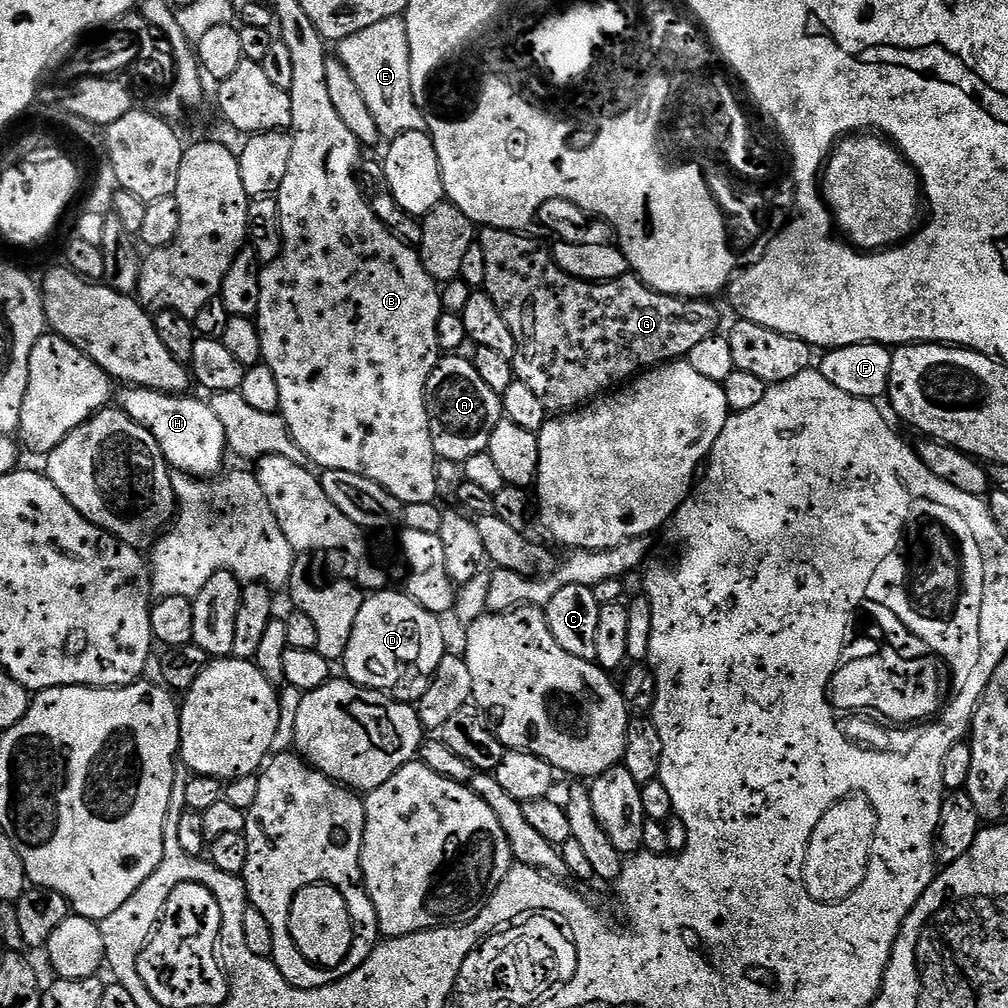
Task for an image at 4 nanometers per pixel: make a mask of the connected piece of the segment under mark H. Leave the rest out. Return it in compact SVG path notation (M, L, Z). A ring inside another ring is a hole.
M131 386L125 387L123 389L124 393L121 394L120 400L118 396L119 407L124 409L124 413L134 422L138 422L143 426L146 431L153 436L158 442L158 446L162 450L164 455L164 461L168 463L169 469L175 470L177 472L184 472L188 476L195 476L197 478L216 478L221 475L222 469L220 467L224 464L224 454L229 451L227 444L226 431L222 428L222 423L218 420L218 415L214 414L211 403L205 402L204 404L200 400L191 400L191 395L188 394L169 394L167 392L155 392L149 388L134 388Z

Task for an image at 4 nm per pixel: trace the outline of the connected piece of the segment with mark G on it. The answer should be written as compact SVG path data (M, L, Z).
M484 228L479 233L478 243L482 246L482 254L486 254L486 282L483 291L487 292L489 298L498 306L502 318L506 318L506 326L516 339L516 357L514 367L516 370L516 379L521 380L538 398L542 398L542 406L546 406L549 413L563 414L569 410L575 410L605 394L611 393L617 386L631 381L637 374L649 369L659 368L661 364L671 364L673 360L683 360L706 338L717 335L720 324L720 312L715 308L715 303L707 299L686 300L678 296L667 296L658 290L654 290L648 284L641 282L639 276L627 274L616 280L596 283L594 281L579 280L578 277L572 277L570 274L563 272L556 265L555 258L547 247L545 249L540 244L535 244L528 237L528 234L519 232L508 232L505 228Z

